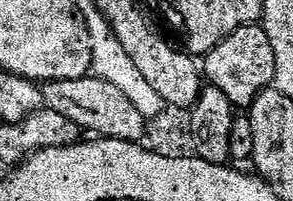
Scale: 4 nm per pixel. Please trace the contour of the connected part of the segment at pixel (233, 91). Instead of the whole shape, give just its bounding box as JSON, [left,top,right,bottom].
[203,25,274,109]

